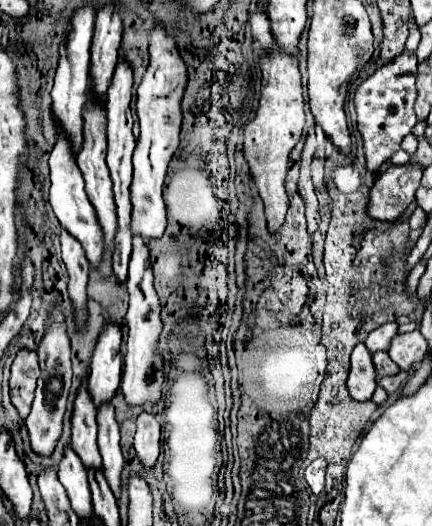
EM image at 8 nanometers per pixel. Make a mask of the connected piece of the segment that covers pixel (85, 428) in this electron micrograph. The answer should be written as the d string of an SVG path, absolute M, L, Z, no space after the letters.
M86 381L82 383L78 397L74 401L74 415L72 415L72 449L78 453L84 469L100 469L102 457L96 445L96 411L86 391Z

